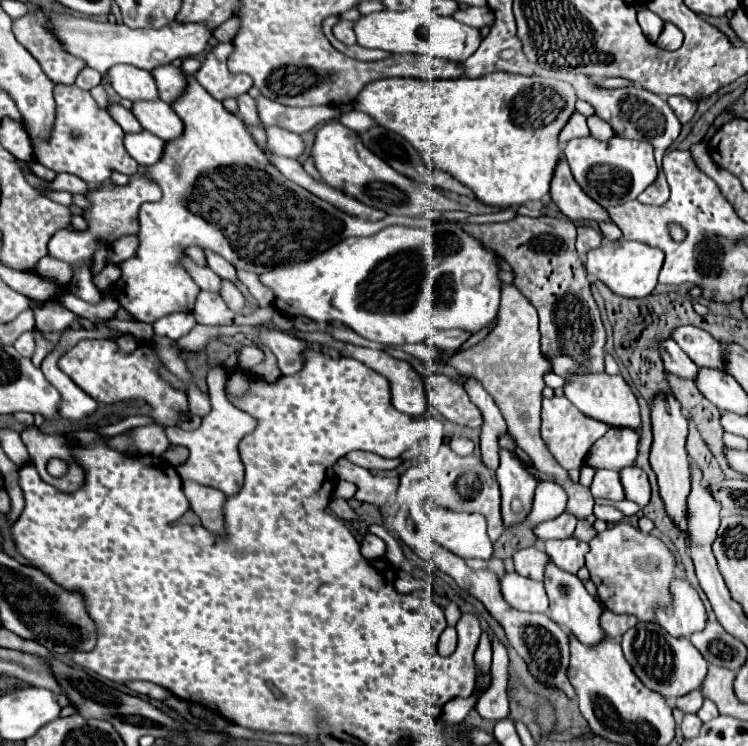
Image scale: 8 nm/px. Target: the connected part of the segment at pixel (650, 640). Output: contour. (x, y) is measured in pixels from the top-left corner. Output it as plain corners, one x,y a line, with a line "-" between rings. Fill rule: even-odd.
638,622
634,628
630,628
630,632
622,636
622,650
634,674
644,682
644,686
662,694
664,698
678,698
690,690
698,690
708,672
708,662
690,644
688,638
674,640
674,636
670,636
656,622

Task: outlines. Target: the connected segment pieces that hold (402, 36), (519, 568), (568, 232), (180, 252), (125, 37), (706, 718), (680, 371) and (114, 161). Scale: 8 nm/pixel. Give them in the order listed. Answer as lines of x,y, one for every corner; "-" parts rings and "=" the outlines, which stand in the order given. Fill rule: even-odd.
432,10
374,12
354,22
354,32
358,44
364,48
380,48
392,54
424,54
430,58
444,58
452,62
464,62
478,50
478,44
482,42
482,34
478,28
456,22
452,16
438,16
=
534,546
522,548
522,550
514,552
512,560
514,560
514,568
520,576
528,576
532,580
542,580
544,578
544,566
548,562
544,550
538,550
=
516,216
510,222
466,224
466,230
512,266
516,288
538,310
542,354
550,360
552,370
562,378
570,372
602,372
606,332
586,280
586,270
576,254
576,226
568,218
=
188,76
190,88
182,94
182,100
174,102
174,112
184,122
184,134
178,140
172,140
164,148
164,156
158,164
148,166
148,176
158,182
162,188
162,200
154,204
142,204
140,208
140,248
138,252
120,264
122,276
115,283
114,295
122,306
128,308
140,322
156,322
158,318
172,312
192,312
198,286
190,280
186,268
182,268
180,260
186,256
186,248
198,246
204,250
218,252
238,270
248,270
254,274
268,272
270,268
278,268
280,264
296,264
316,256
316,252
326,252
340,240
350,236
372,236
386,226
392,224
410,224
410,218
386,216
380,222
368,222
362,218
354,218
346,212
340,212
332,204
316,198
302,186
286,180
274,164
270,164
268,154
258,148
246,124
230,114
222,102
214,100
196,80
=
50,12
50,26
58,40
62,40
64,48
82,58
90,68
104,74
114,64
132,64
144,70
154,70
158,66
170,64
176,58
188,58
200,54
208,40
214,36
214,30
206,24
180,24
172,22
162,30
154,28
142,28
134,30
124,24
112,24
112,22
98,22
92,18
76,18
76,16
64,16
=
704,700
702,708
698,710
698,718
700,718
702,722
710,722
710,720
712,720
712,718
716,718
716,716
718,716
716,704
714,704
712,700
=
664,340
660,354
662,354
664,366
668,372
694,382
694,376
698,374
698,366
678,348
678,344
674,340
=
62,86
54,88
56,98
56,122
54,134
46,142
32,142
34,158
54,172
70,172
80,176
90,186
102,184
110,180
110,172
118,170
122,174
132,176
138,170
138,164
122,146
124,130
112,120
112,116
98,108
90,92
78,86

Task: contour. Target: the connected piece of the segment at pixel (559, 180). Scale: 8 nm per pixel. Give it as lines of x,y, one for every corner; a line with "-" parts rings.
560,160
554,172
550,196
554,204
560,208
560,212
570,220
594,220
594,222
610,220
608,212
600,204
594,204
594,200
590,200
590,196
586,196
586,192
578,188
578,182
574,180
566,160

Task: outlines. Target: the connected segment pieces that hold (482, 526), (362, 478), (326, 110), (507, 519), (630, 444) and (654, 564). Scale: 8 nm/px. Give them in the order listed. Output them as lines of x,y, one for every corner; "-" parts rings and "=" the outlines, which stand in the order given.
428,504
428,528
434,542
460,558
489,560
492,542
486,534
486,520
480,514
450,512
=
340,458
334,468
344,480
354,482
358,486
354,498
360,502
370,502
376,504
378,508
384,506
390,498
394,498
398,490
398,478
388,478
388,476
374,476
366,468
354,466
346,458
=
260,96
256,104
258,104
258,114
264,126
280,126
294,134
304,134
310,128
314,128
316,124
326,122
326,120
334,120
334,118
338,120
338,116
342,114
338,108
332,108
332,106
290,108
274,100
268,100
264,96
=
500,448
500,466
496,470
496,480
502,492
504,526
524,522
532,506
534,488
538,484
536,478
528,472
524,460
518,454
506,448
=
610,428
598,442
592,444
586,464
594,468
622,470
632,466
638,456
640,434
632,428
=
616,522
590,540
586,568
596,584
598,600
616,614
634,614
638,620
654,620
652,606
670,602
668,582
674,578
674,556
660,538
644,534
628,522

